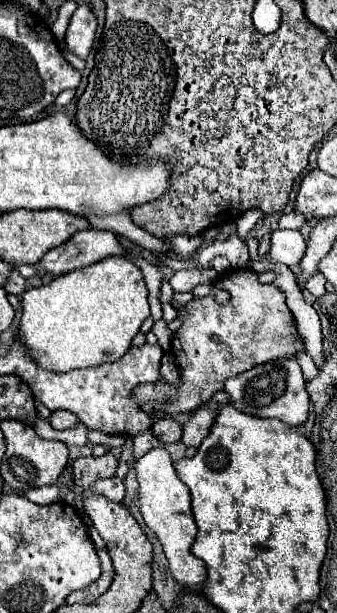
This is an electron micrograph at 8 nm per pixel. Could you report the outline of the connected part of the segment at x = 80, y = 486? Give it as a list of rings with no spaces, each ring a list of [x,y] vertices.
[[[106,452],[98,458],[94,456],[78,458],[72,462],[72,468],[74,468],[74,504],[76,510],[82,512],[82,492],[86,490],[86,486],[90,486],[100,478],[114,476],[118,468],[118,460],[112,452]]]

